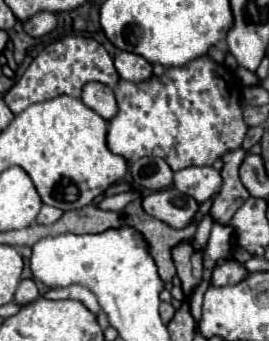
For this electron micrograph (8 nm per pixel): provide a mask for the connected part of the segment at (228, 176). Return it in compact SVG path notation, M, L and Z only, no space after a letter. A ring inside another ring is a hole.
M238 148L230 154L224 154L224 158L222 158L224 160L224 168L222 168L224 184L222 184L222 190L216 194L212 208L210 208L212 218L220 224L226 224L234 216L238 206L242 206L242 202L250 196L238 176L238 168L246 154L248 152L244 148Z

